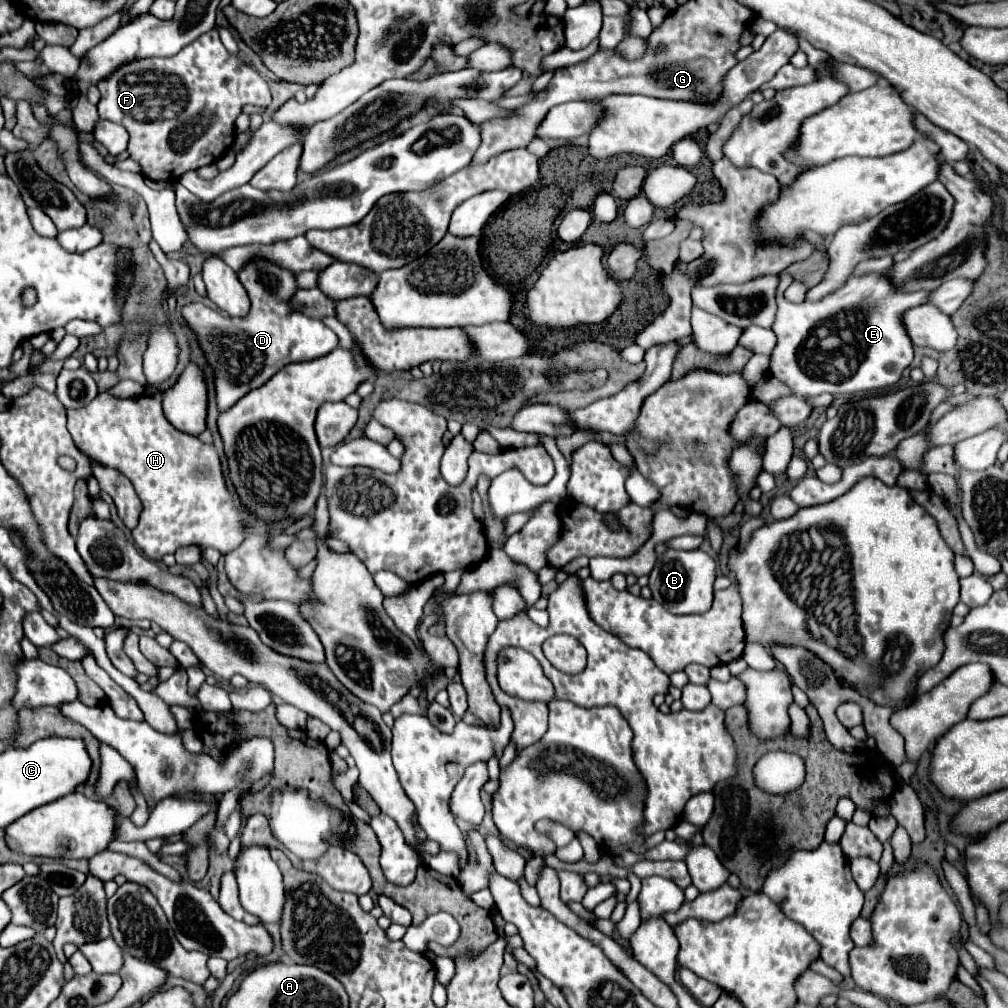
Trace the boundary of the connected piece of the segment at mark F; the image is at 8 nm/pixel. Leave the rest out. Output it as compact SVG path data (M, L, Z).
M216 28L196 38L176 56L128 62L126 66L122 66L122 70L116 70L114 76L98 82L98 90L102 94L98 102L100 118L116 122L128 130L130 158L142 166L146 178L156 182L178 182L178 178L188 170L196 170L222 158L234 144L234 120L238 118L242 108L246 104L272 102L268 82L240 56L230 54L222 46Z

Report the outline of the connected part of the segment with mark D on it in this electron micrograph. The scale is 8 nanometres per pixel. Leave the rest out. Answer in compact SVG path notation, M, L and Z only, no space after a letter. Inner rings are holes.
M254 258L254 262L248 262L238 272L238 278L252 302L246 318L218 318L218 314L210 314L208 308L202 308L198 312L188 312L190 308L184 308L182 312L188 326L196 332L198 342L216 372L220 412L232 408L250 390L268 382L282 366L302 360L316 360L338 346L338 336L320 320L308 318L296 310L288 312L288 300L298 290L294 272L282 270L280 266L274 266L274 262L266 262L264 258ZM264 366L266 380L252 380L258 378Z

